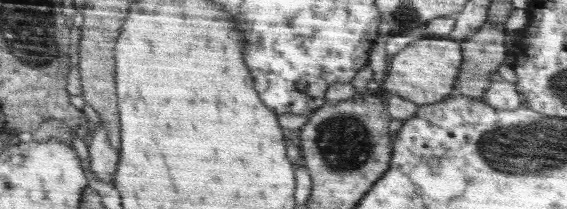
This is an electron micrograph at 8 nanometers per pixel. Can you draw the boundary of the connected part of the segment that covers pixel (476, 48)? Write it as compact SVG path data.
M486 20L482 26L478 27L478 30L461 42L463 47L463 64L462 71L455 81L455 93L472 99L482 98L484 89L492 82L492 80L488 80L488 75L498 72L498 68L504 62L504 58L509 52L505 46L504 37L505 28L503 24L492 25L492 23L488 23Z

